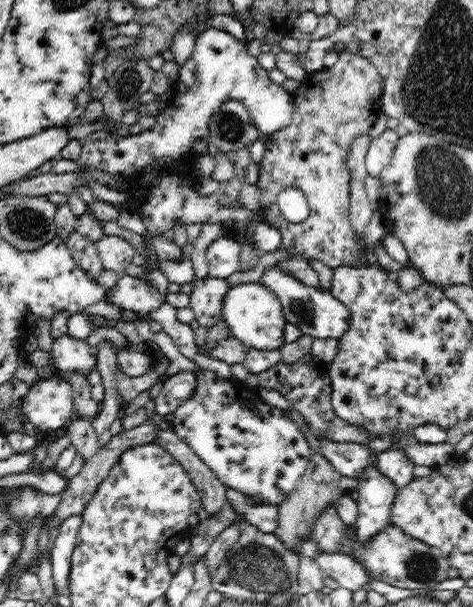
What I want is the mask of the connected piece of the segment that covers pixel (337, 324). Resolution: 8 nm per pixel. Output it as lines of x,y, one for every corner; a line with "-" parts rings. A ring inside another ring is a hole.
280,265
266,267
259,283
276,295
286,322
299,328
302,335
339,339
348,330
348,309
339,300
336,300
328,290
304,285
300,279
288,271
284,271

